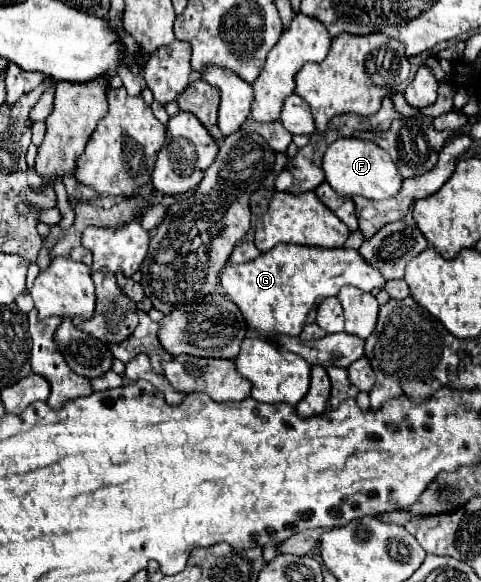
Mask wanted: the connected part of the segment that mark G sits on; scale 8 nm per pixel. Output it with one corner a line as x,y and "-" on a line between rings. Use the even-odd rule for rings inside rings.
281,243
254,261
242,265
228,263
222,271
220,283
256,333
264,337
266,333
286,333
296,337
308,323
314,323
318,305
326,297
338,295
344,285
372,291
386,281
382,281
378,271
366,265
354,249
306,249

